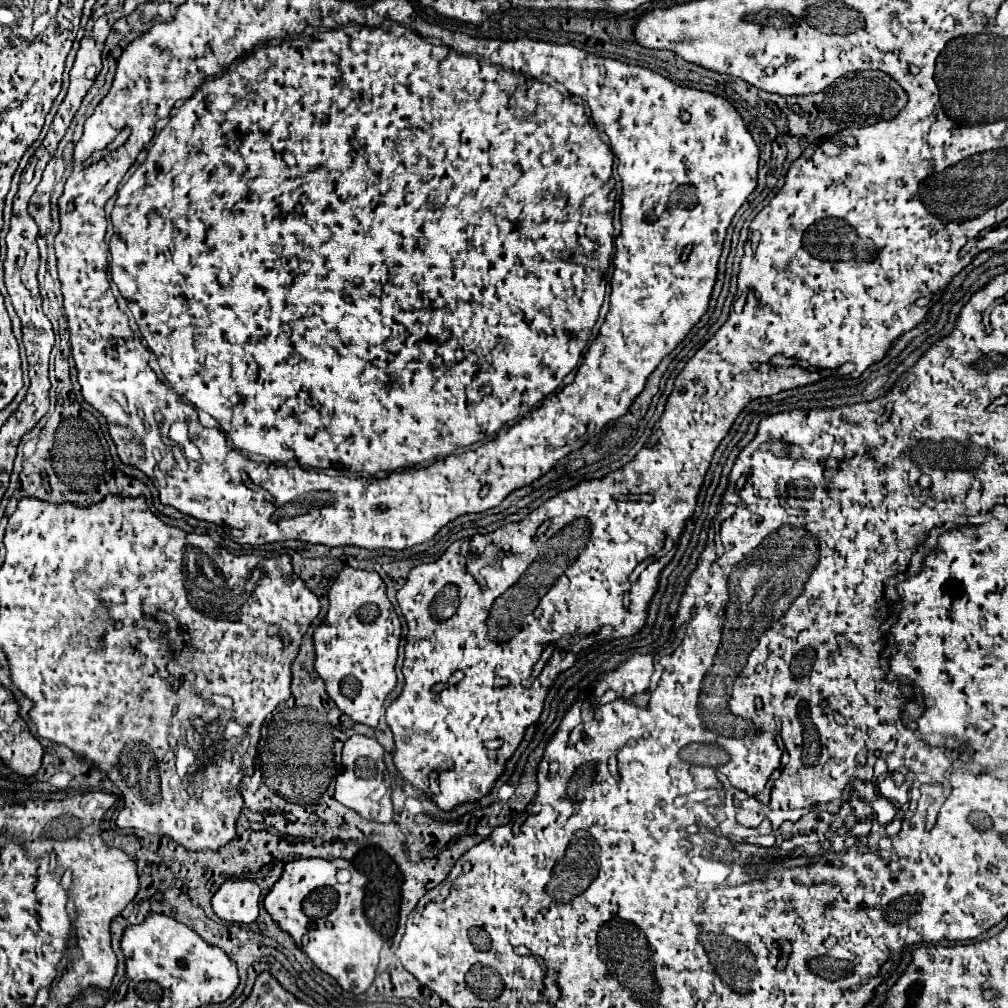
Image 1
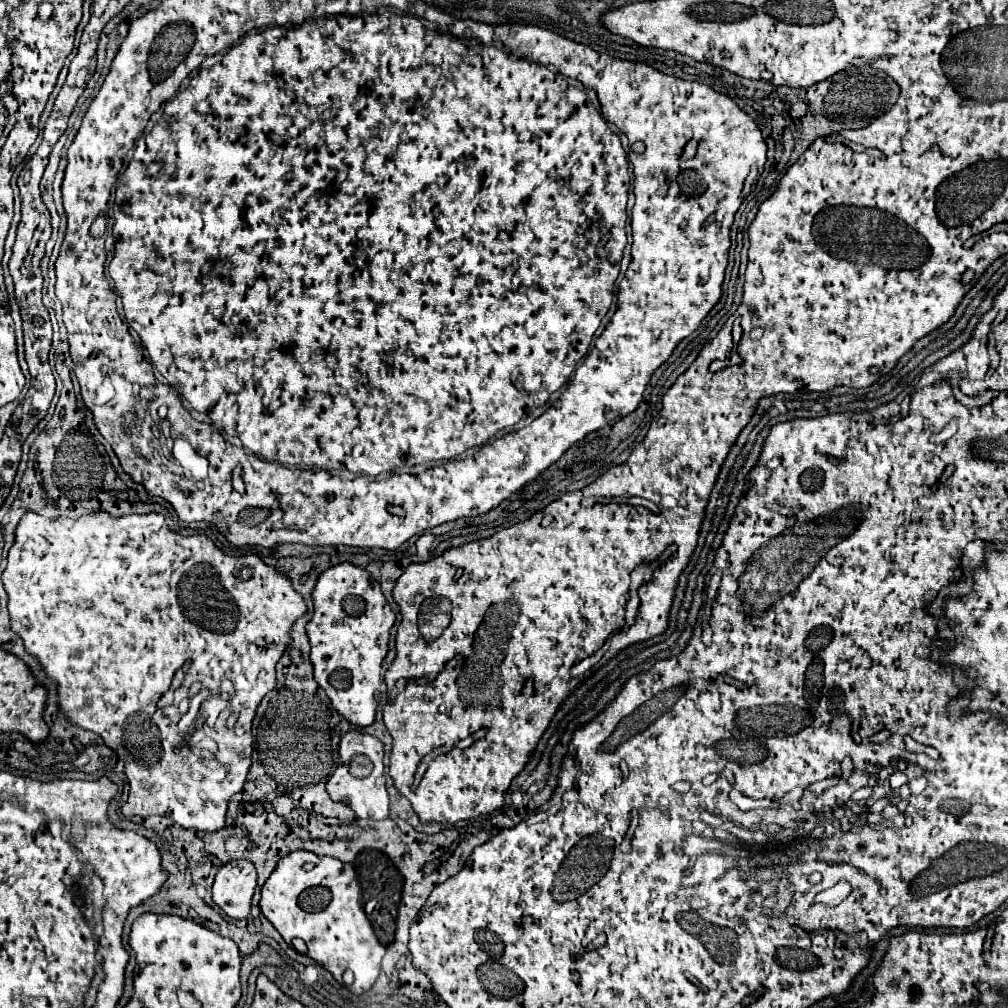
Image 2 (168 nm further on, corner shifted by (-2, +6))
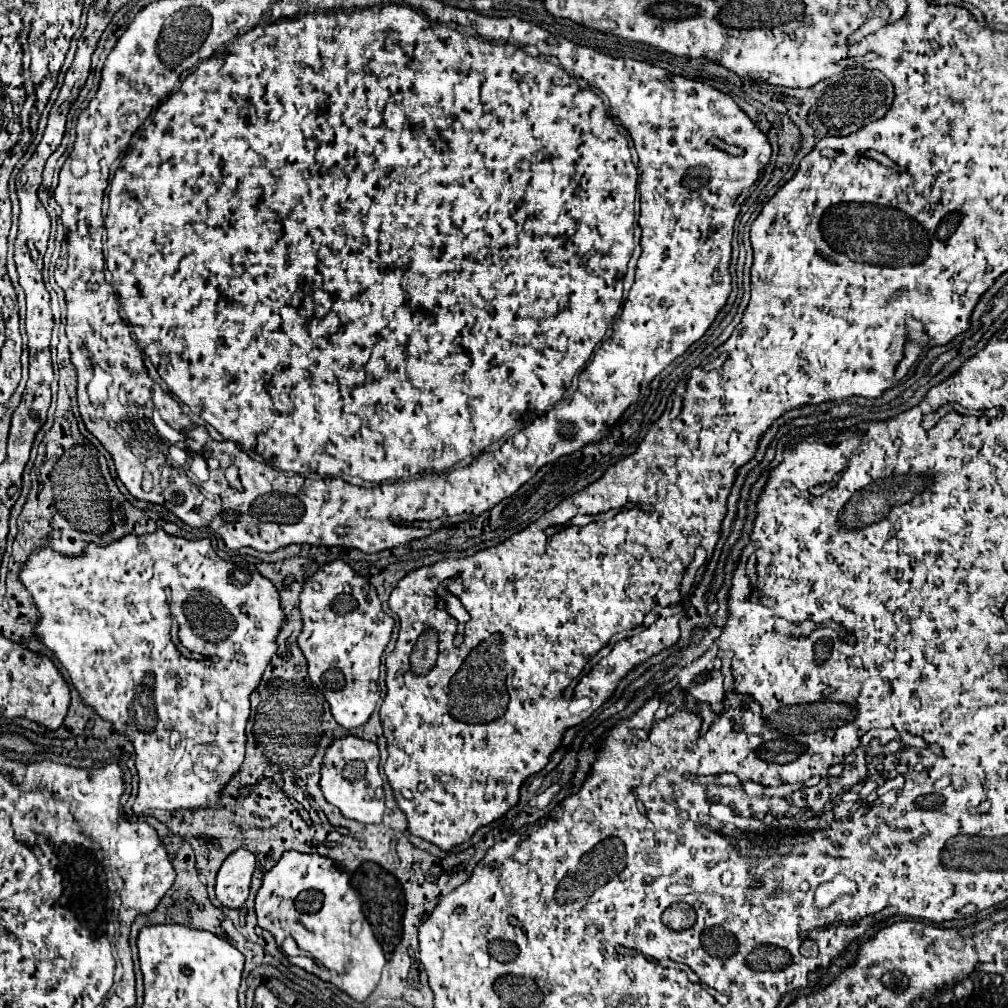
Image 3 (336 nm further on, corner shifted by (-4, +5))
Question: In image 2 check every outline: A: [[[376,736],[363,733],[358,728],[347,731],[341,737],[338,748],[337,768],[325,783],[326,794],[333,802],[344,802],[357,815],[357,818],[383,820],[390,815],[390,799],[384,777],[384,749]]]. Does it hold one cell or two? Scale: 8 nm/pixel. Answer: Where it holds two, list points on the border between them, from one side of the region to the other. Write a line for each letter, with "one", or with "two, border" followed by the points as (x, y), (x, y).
A: one

